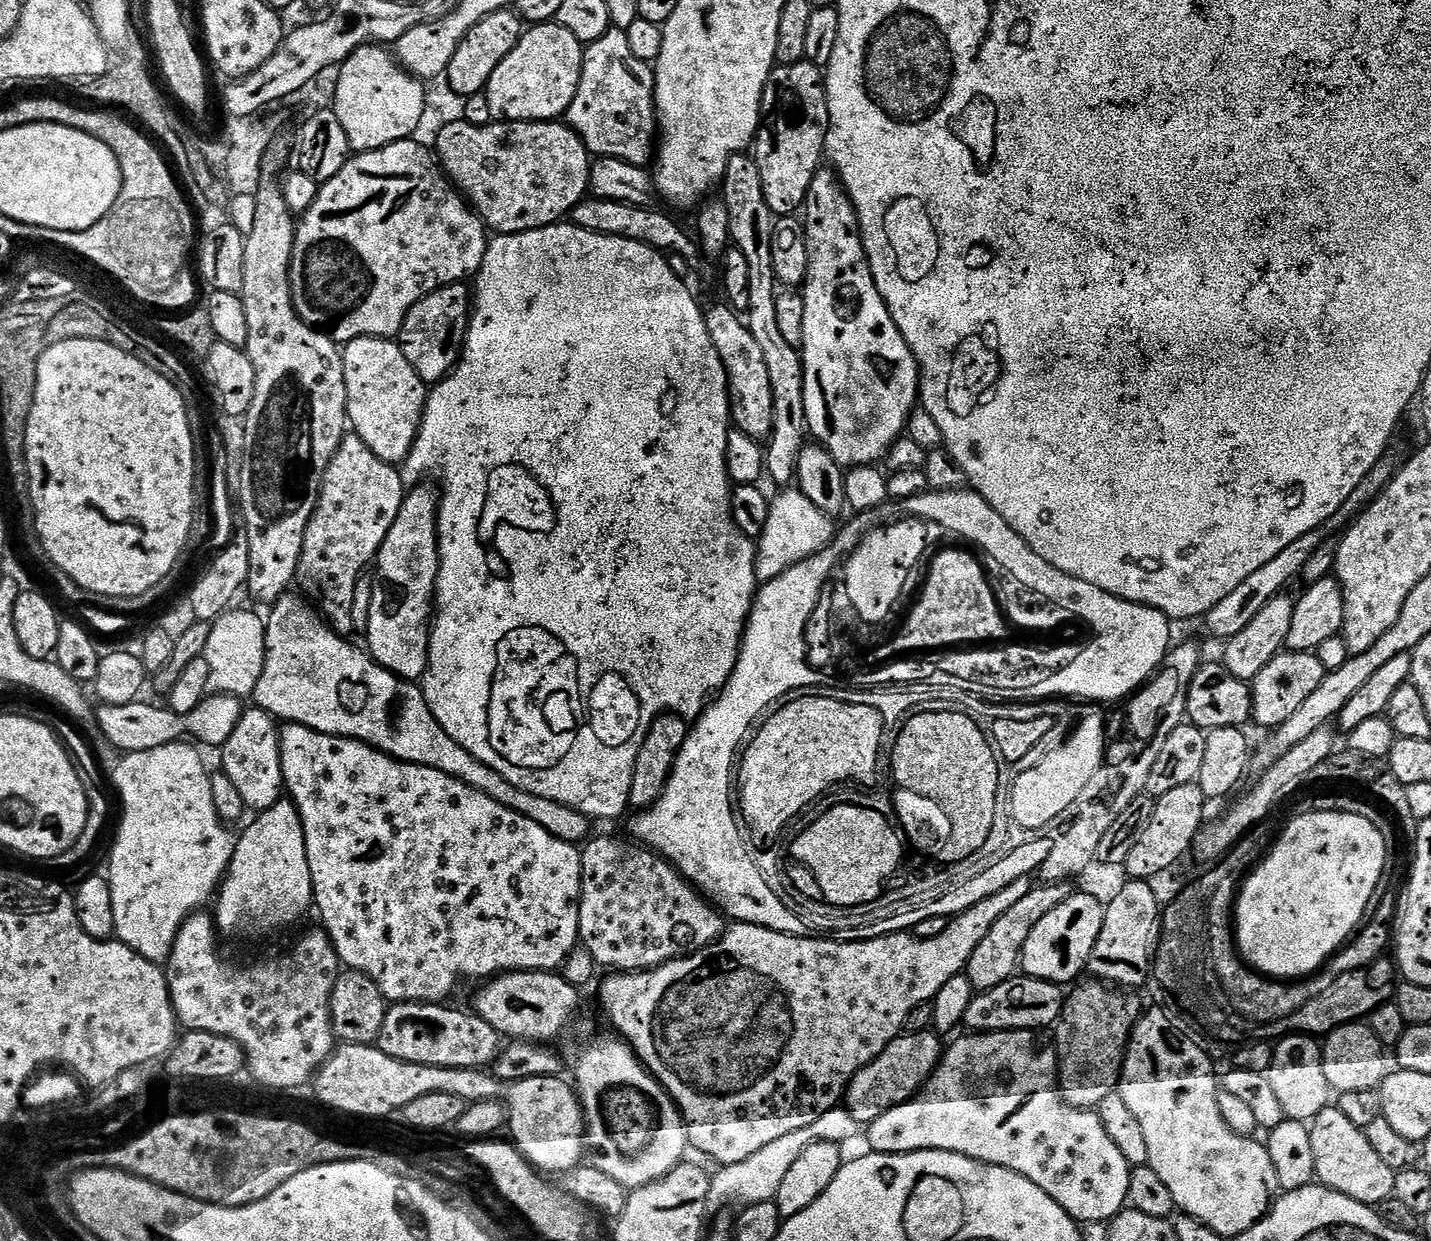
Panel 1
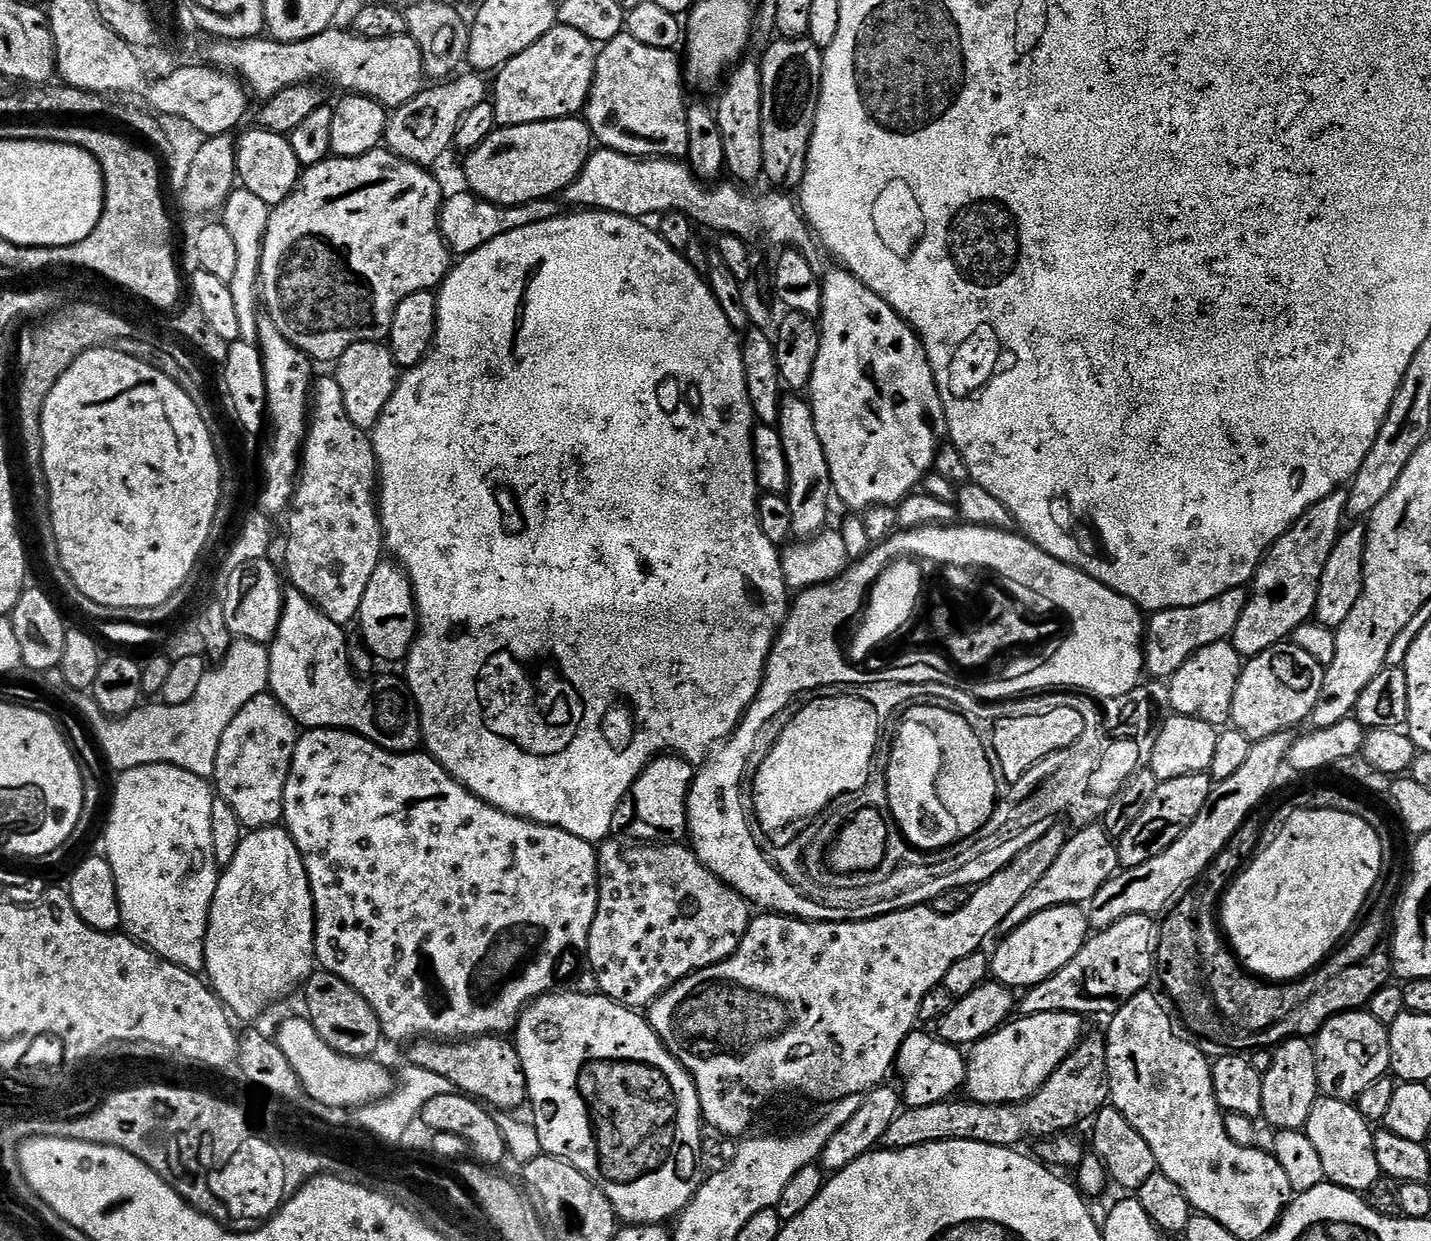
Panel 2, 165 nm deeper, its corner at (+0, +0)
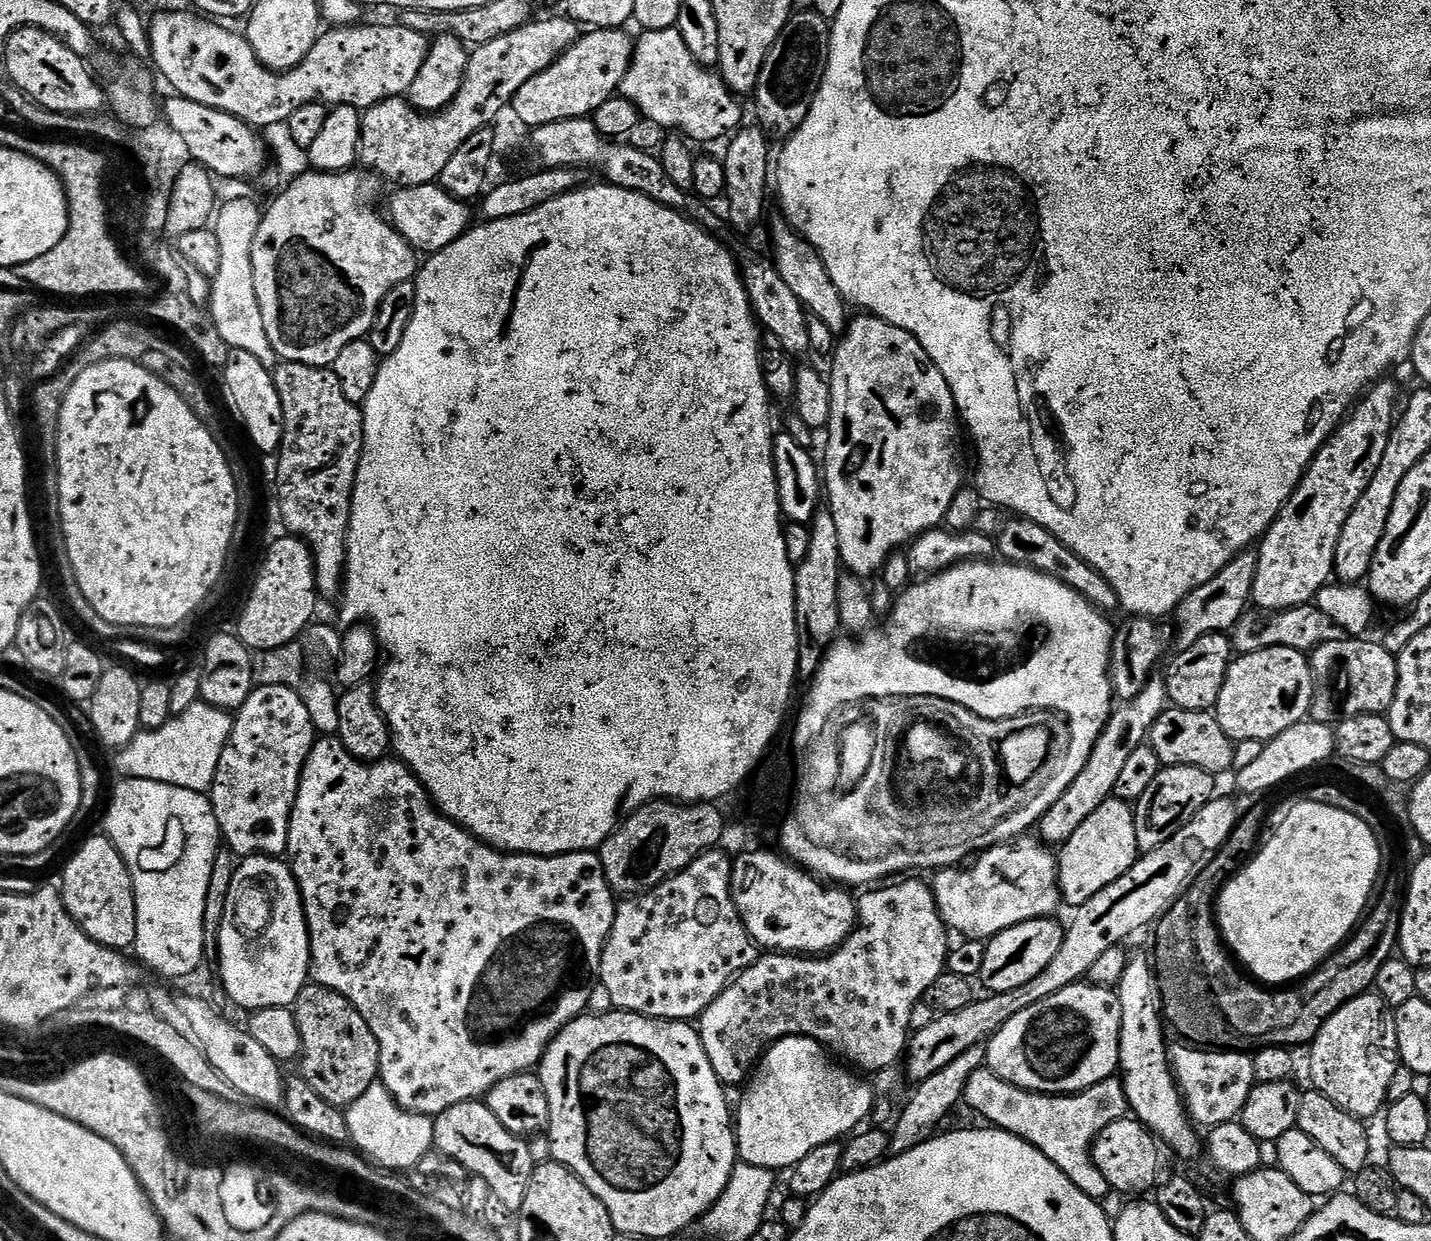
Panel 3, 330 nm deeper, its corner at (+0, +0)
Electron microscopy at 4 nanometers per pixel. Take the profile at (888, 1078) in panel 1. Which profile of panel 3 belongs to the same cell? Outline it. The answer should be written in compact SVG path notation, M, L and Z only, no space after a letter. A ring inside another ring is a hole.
M985 1066L970 1074L963 1103L969 1104L978 1115L985 1116L991 1127L1001 1128L1032 1144L1046 1159L1054 1162L1054 1166L1058 1166L1058 1170L1062 1170L1062 1174L1066 1174L1066 1178L1070 1178L1070 1182L1074 1182L1082 1194L1097 1202L1104 1202L1110 1196L1106 1178L1102 1178L1098 1166L1092 1161L1092 1145L1098 1133L1110 1122L1121 1120L1129 1113L1121 1079L1103 1080L1085 1092L1075 1094L1027 1092L998 1078L998 1074Z

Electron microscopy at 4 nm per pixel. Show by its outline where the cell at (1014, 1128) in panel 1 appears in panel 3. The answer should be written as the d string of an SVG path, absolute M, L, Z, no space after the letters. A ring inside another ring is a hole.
M1077 982L1058 990L1058 994L1050 994L1050 998L1042 998L1034 1006L1022 1010L1022 1014L1014 1014L1010 1022L1002 1025L998 1031L990 1037L986 1044L986 1064L998 1078L1012 1084L1015 1088L1024 1088L1027 1092L1043 1092L1053 1094L1075 1094L1085 1092L1098 1082L1113 1079L1117 1075L1120 1066L1120 997L1112 988L1100 988L1091 982Z

